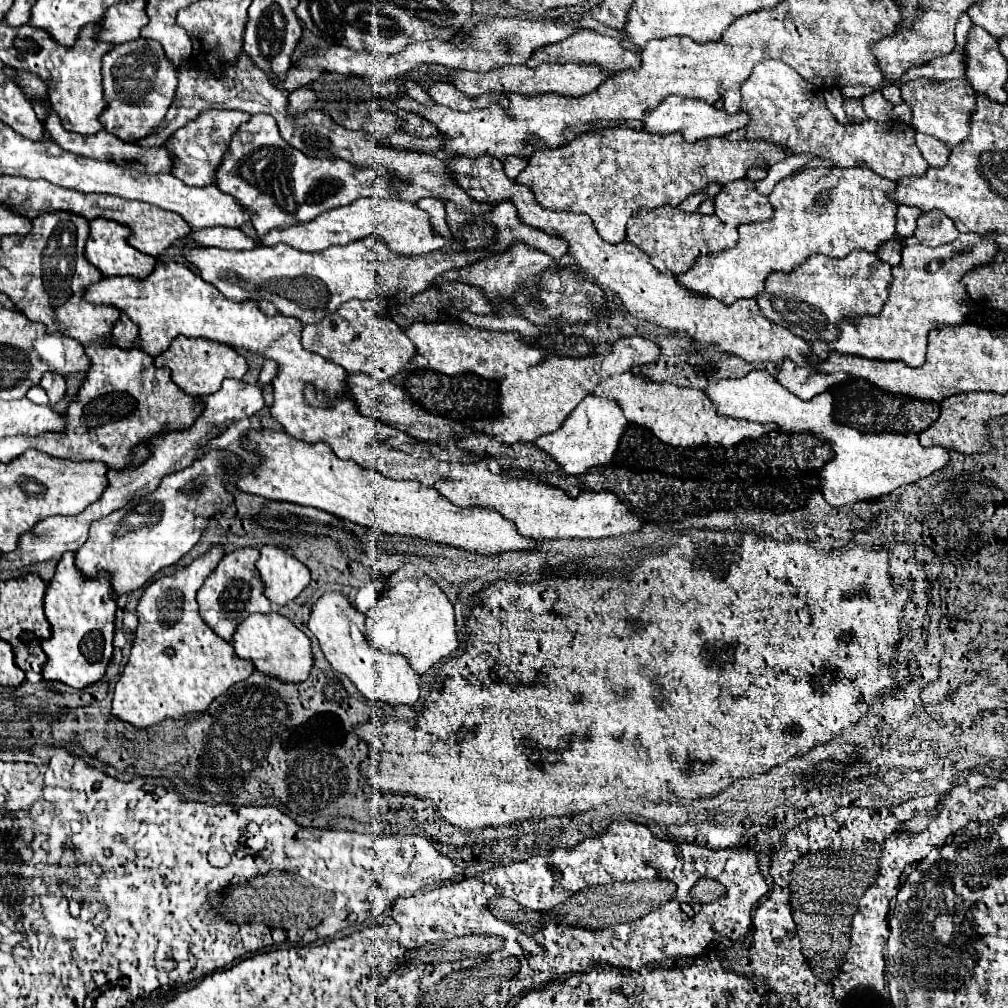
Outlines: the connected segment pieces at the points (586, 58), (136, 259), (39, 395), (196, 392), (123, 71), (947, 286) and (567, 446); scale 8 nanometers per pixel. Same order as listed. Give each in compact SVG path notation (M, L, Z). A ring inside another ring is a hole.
M584 28L584 32L574 32L568 40L562 40L560 44L548 44L541 47L540 52L534 52L528 58L526 66L536 68L536 64L542 64L542 62L552 62L552 64L554 62L560 62L560 64L564 64L564 62L596 62L606 70L620 72L620 70L628 70L628 68L638 68L640 66L640 56L622 48L618 38L604 36L604 34L598 34L598 32L588 32Z
M96 218L90 220L90 238L86 244L86 258L104 274L104 276L134 276L138 280L148 278L156 268L156 258L142 254L140 250L128 244L128 228L112 220Z
M39 385L30 388L26 394L26 397L38 405L47 405L49 403L49 398L46 391Z
M176 336L172 344L160 356L154 358L154 364L168 366L172 370L172 380L188 396L208 396L216 392L226 378L240 380L248 372L248 362L234 348L202 338L184 338L184 336Z
M138 38L114 46L104 56L104 100L106 110L100 114L100 124L124 142L138 142L164 120L176 92L176 68L166 60L162 46L154 40Z
M960 234L954 242L944 244L940 248L926 248L920 244L912 244L912 246L904 246L902 250L902 264L892 268L892 282L888 288L888 302L884 304L882 312L878 316L862 316L860 320L856 320L856 324L852 322L840 322L840 338L832 344L824 344L822 340L812 342L812 360L816 358L826 360L826 356L830 354L830 350L836 350L840 354L856 354L856 356L864 356L864 358L872 358L872 360L904 360L910 366L922 366L926 360L926 336L932 328L940 328L940 326L960 326L966 322L968 314L972 312L972 300L966 294L964 284L960 282L962 276L966 272L970 272L972 268L980 266L980 264L988 264L996 258L996 252L1000 252L1000 246L996 242L992 242L990 238L982 238L976 234ZM936 260L938 262L938 270L930 272L928 264Z
M588 394L556 432L536 438L536 446L550 454L566 474L576 476L592 466L610 464L612 454L618 448L622 434L626 432L626 426L628 420L622 416L622 408L616 406L616 400L604 400L602 396Z

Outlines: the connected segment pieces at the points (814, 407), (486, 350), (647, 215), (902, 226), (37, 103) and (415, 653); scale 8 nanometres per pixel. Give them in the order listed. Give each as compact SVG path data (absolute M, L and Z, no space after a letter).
M752 370L738 380L720 380L706 388L706 396L712 400L718 414L744 418L758 424L776 424L778 432L814 432L816 438L830 444L834 458L820 470L820 490L830 506L878 498L900 486L930 476L950 460L948 450L942 446L920 446L918 434L862 434L850 426L844 426L834 420L834 398L830 392L818 394L816 398L804 402L788 392L788 388L784 388L766 370Z
M462 320L412 322L408 324L408 328L404 328L404 334L414 342L414 346L418 348L418 354L428 360L430 368L448 376L472 372L484 378L500 380L508 366L522 364L522 360L536 364L546 354L544 350L538 350L536 346L528 346L520 334L476 330L474 326L464 324Z
M662 206L654 210L638 210L626 230L626 240L636 244L642 252L646 252L652 264L660 272L688 272L698 256L706 256L710 252L720 252L732 248L738 242L738 230L732 224L724 224L718 216L702 216L698 212L682 212L680 208Z
M898 206L898 214L896 214L896 218L898 218L898 224L896 224L896 236L900 238L900 240L906 240L906 238L910 238L912 234L914 234L914 230L916 230L916 220L922 216L922 212L920 212L920 208L912 208L912 206Z
M18 72L18 76L20 76L18 84L26 92L27 99L32 103L34 110L36 110L36 116L40 118L40 122L44 122L44 118L46 118L46 114L51 108L48 94L46 94L46 84L38 76L28 74L28 72Z
M408 564L386 578L378 602L368 612L366 632L378 650L406 656L416 674L424 674L432 664L450 656L458 648L452 602L432 578L414 564Z

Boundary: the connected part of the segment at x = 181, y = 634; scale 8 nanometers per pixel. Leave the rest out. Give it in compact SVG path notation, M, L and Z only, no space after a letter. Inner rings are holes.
M214 544L210 550L202 556L198 556L192 564L178 568L170 576L156 578L142 594L138 602L138 628L134 634L134 646L128 664L124 666L124 672L114 688L114 700L112 700L112 714L124 722L130 722L136 728L148 728L156 722L162 722L164 718L184 718L192 712L204 712L210 702L218 696L222 696L232 684L248 678L252 674L252 664L248 660L240 660L226 640L220 640L212 628L204 624L204 620L198 614L196 604L196 592L208 578L208 574L216 568L216 564L224 558L226 548L224 544Z

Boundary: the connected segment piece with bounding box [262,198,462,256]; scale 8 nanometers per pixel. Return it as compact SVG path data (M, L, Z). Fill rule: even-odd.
M360 198L348 206L328 210L328 212L324 212L324 216L318 216L312 222L290 226L284 230L270 230L262 238L262 244L276 246L276 244L284 242L302 252L318 252L318 250L324 250L334 244L348 244L354 240L362 240L370 234L380 236L392 252L398 252L404 256L428 254L432 250L444 248L444 244L462 242L460 238L452 238L452 240L442 238L430 224L430 214L420 210L416 204L410 204L404 200L394 200L394 198Z

